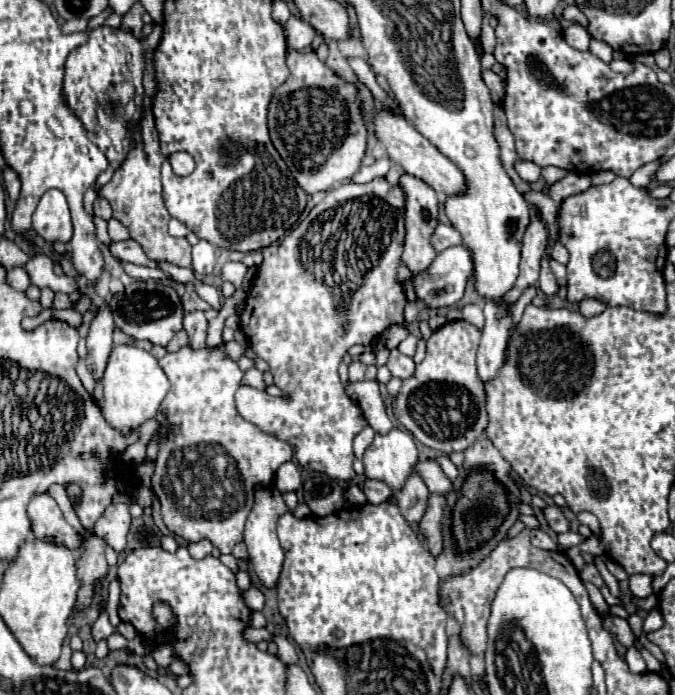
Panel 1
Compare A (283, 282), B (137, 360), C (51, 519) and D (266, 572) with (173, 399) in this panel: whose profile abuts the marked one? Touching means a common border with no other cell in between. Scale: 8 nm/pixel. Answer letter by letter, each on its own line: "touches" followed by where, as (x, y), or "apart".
A: touches (260, 428)
B: touches (169, 387)
C: apart
D: touches (252, 505)

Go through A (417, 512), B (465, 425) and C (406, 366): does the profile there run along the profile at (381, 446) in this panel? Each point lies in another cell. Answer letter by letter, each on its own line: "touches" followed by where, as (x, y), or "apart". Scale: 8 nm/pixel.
A: touches (406, 482)
B: touches (411, 434)
C: apart

